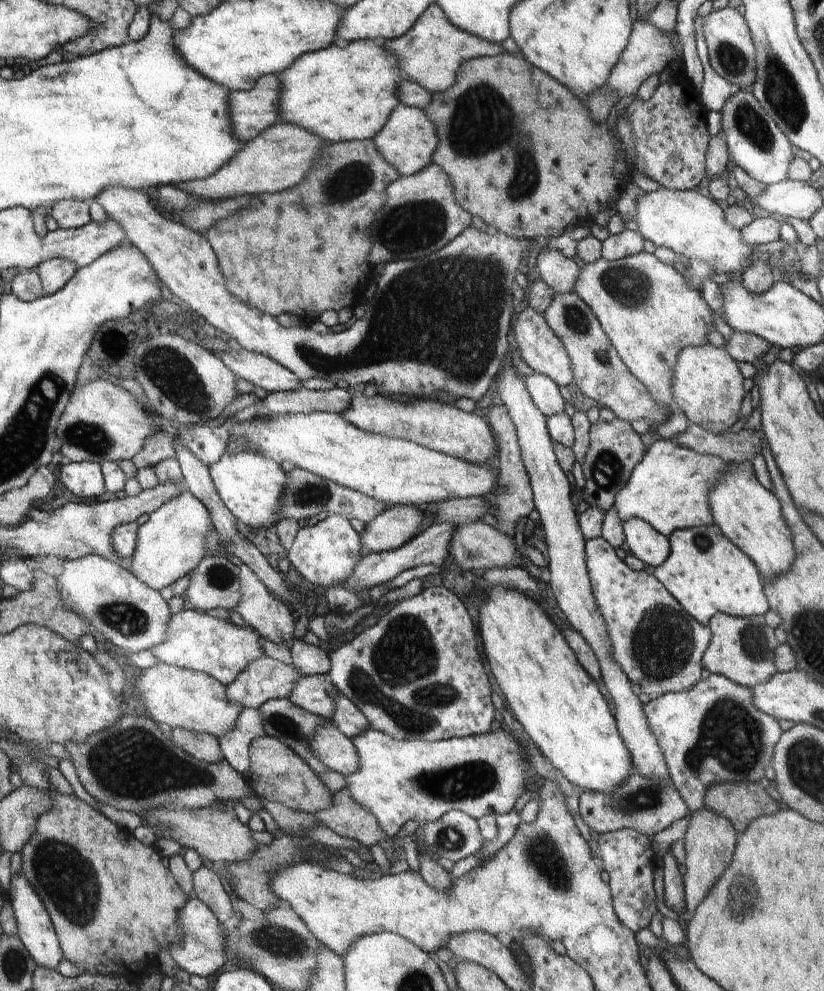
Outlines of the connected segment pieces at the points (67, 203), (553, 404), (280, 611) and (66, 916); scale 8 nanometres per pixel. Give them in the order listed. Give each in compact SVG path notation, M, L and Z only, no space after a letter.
M60 200L50 205L49 212L59 229L82 228L92 221L89 202L86 201Z
M534 372L533 375L524 377L523 382L526 384L530 398L546 419L554 414L565 412L565 401L560 394L559 387L548 376Z
M239 563L238 578L240 578L240 602L236 602L236 606L232 606L230 612L239 614L248 626L253 626L253 630L260 636L264 636L264 638L268 638L276 644L287 641L287 644L291 645L291 642L295 639L295 626L288 605L270 594L268 588L262 584L258 576L243 563Z
M49 791L50 810L36 818L36 829L20 850L21 875L40 896L58 938L64 959L82 973L126 974L135 964L155 957L160 948L182 940L178 912L189 898L178 888L155 847L143 846L128 829L118 827L75 794Z

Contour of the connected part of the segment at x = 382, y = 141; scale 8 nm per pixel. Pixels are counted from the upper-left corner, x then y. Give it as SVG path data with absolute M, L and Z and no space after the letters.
M400 104L394 108L394 112L388 116L384 128L372 138L376 152L382 154L382 158L400 174L400 176L417 174L422 172L428 164L432 163L432 154L438 148L438 136L434 124L428 120L424 111L415 107L406 107Z

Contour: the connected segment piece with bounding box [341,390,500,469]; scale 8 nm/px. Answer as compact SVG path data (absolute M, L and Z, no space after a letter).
M357 390L353 392L350 406L341 414L350 424L354 424L364 432L411 441L426 449L468 462L472 466L488 464L495 469L496 460L500 454L498 442L490 424L474 413L464 412L454 405L443 404L437 399L419 399L416 404L412 404L412 402L396 402L396 400L384 398L381 394L364 397Z

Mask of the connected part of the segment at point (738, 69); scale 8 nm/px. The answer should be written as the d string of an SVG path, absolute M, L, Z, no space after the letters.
M729 7L712 11L704 19L704 38L712 68L718 76L736 84L740 89L750 86L756 80L756 50L746 20L736 9Z

